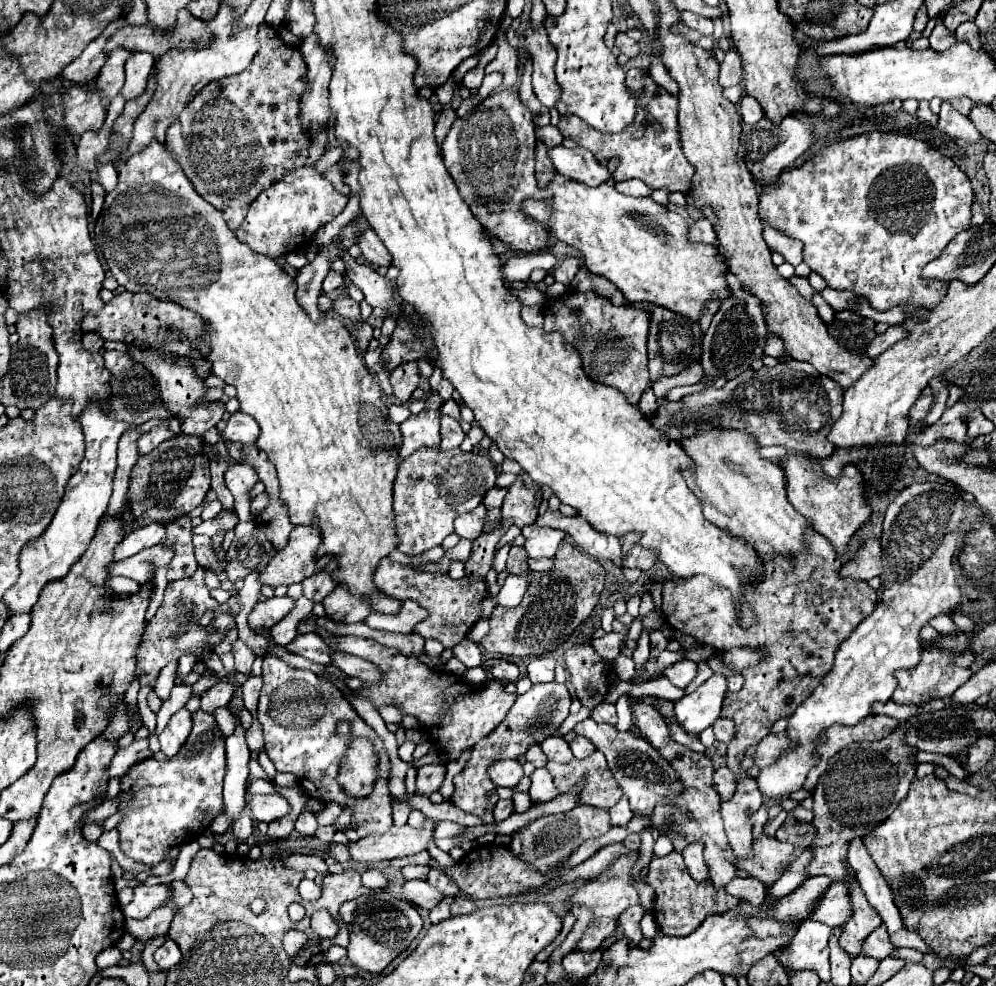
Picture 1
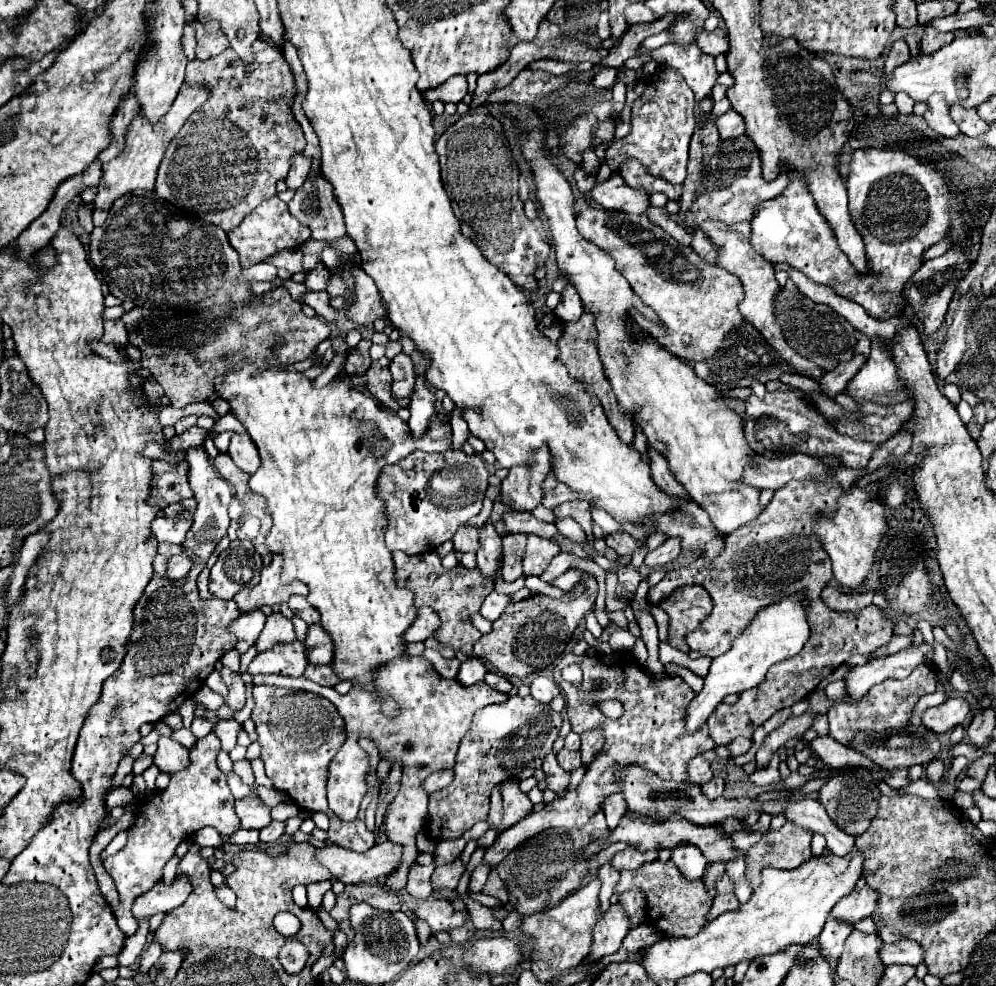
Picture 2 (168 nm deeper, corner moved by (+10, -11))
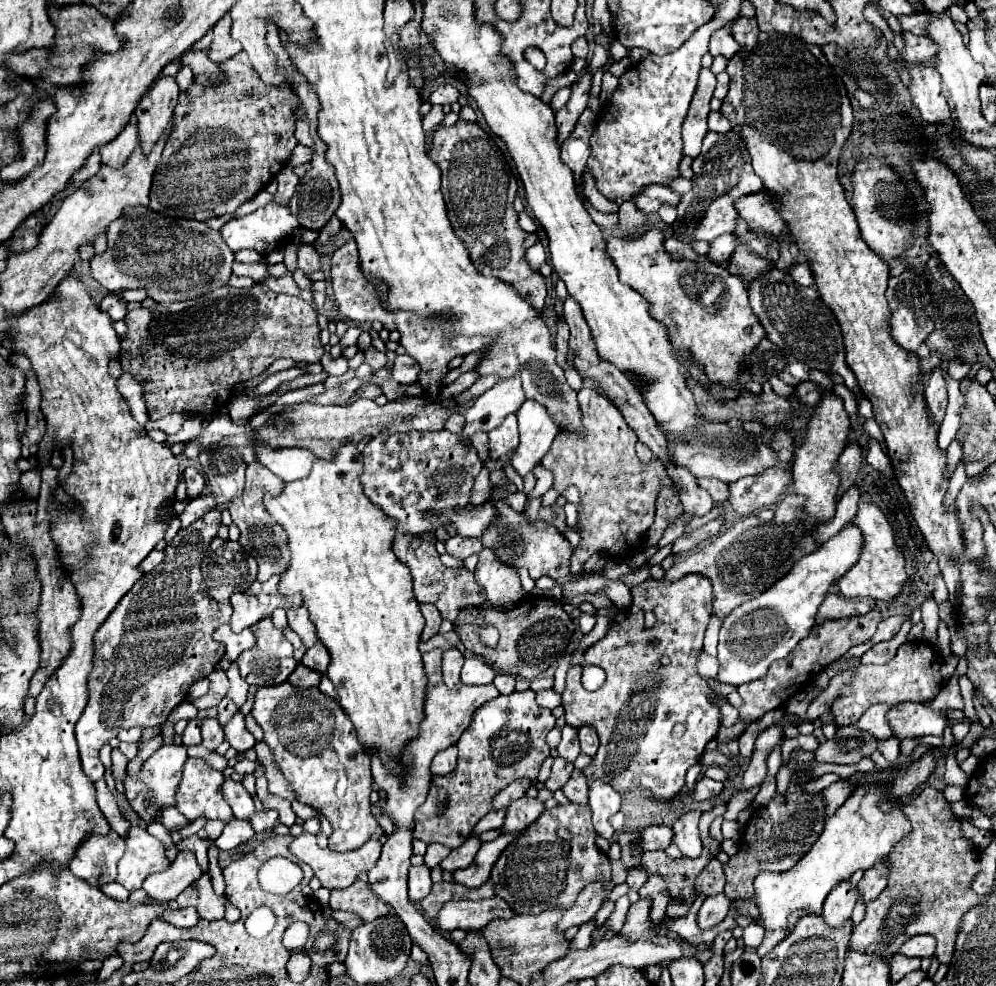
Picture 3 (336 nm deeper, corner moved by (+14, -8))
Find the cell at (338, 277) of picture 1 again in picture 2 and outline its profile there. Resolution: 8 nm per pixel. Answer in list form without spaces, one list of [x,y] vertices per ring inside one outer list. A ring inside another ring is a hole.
[[[317,264],[317,266],[307,274],[305,284],[307,284],[309,290],[327,290],[329,270],[325,268],[325,264]]]

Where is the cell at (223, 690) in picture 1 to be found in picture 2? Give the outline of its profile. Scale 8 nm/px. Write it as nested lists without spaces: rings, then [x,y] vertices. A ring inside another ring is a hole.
[[[195,716],[193,724],[191,724],[191,732],[197,736],[197,738],[203,738],[205,734],[209,734],[213,730],[213,722],[203,718],[203,716]]]

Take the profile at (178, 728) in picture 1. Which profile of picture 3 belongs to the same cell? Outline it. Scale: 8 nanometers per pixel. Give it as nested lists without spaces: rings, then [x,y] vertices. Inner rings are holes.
[[[183,745],[175,747],[161,747],[155,751],[155,755],[151,755],[141,771],[137,775],[131,775],[127,773],[125,775],[125,781],[123,781],[123,789],[125,789],[125,795],[127,795],[127,801],[129,805],[133,807],[133,811],[145,821],[145,823],[151,823],[155,821],[155,817],[159,815],[159,811],[163,807],[175,807],[177,805],[177,799],[175,799],[175,793],[177,793],[177,787],[179,787],[179,781],[181,781],[181,773],[183,773],[183,763],[187,761],[187,749]]]

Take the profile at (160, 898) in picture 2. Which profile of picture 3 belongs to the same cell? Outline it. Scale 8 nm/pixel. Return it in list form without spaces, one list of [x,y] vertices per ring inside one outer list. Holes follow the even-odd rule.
[[[179,851],[177,859],[161,873],[153,873],[145,879],[143,889],[155,903],[169,903],[183,889],[193,885],[203,875],[201,865],[193,851]]]

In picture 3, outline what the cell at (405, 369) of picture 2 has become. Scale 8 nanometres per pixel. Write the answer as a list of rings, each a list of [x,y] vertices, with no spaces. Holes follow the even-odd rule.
[[[397,355],[395,359],[395,369],[393,369],[393,379],[397,383],[417,383],[419,379],[419,373],[421,373],[421,367],[417,365],[417,361],[409,355]]]

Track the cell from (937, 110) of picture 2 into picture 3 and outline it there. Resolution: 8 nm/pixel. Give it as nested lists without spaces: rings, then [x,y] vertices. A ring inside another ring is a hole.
[[[913,65],[909,73],[909,93],[921,113],[921,119],[927,123],[939,123],[941,119],[949,121],[949,107],[941,93],[941,77],[937,77],[937,71],[931,67]]]

